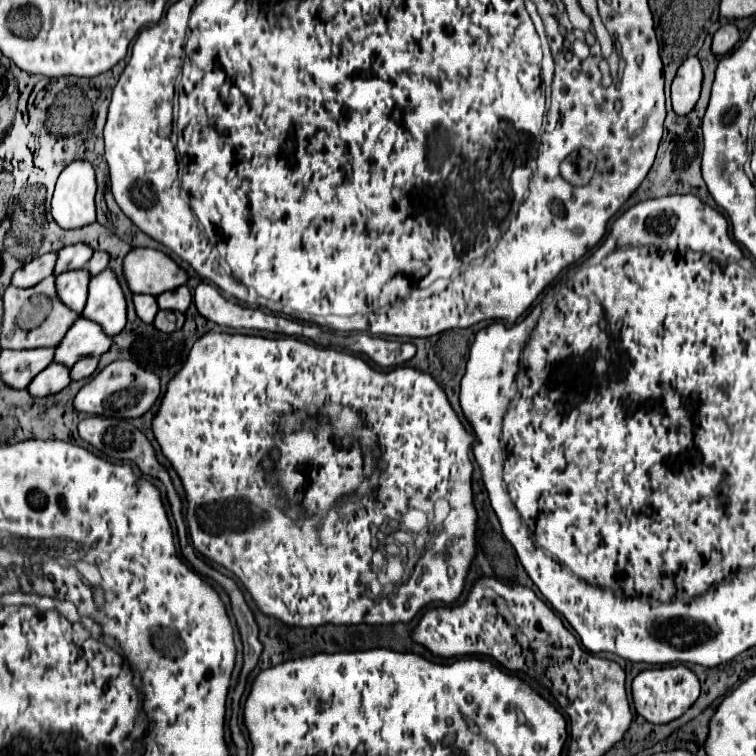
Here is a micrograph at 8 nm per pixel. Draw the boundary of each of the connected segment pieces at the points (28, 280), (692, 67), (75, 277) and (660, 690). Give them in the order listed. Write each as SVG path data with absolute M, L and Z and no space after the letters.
M46 253L42 257L32 259L30 263L26 263L24 267L20 267L14 275L12 275L12 283L14 287L32 287L36 283L40 283L44 277L52 275L56 263L56 253Z
M688 57L672 81L672 107L676 115L688 115L698 97L702 85L702 67L696 57Z
M76 269L76 271L66 271L56 277L56 293L58 299L78 315L82 313L86 305L86 291L88 291L88 281L90 275L86 269Z
M684 665L644 669L632 681L634 707L636 707L638 715L642 715L650 723L670 723L670 721L678 719L692 707L692 703L698 699L698 695L700 695L698 677Z

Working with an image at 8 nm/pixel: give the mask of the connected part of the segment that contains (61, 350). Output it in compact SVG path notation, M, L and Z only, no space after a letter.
M84 317L76 319L76 323L68 329L64 339L56 345L54 363L64 363L64 367L72 367L82 357L100 357L110 349L110 337L106 337L98 323L92 323Z

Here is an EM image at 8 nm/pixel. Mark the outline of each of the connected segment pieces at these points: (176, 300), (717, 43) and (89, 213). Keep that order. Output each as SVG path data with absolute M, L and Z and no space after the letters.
M182 285L182 287L176 287L172 291L166 291L166 293L158 295L156 299L158 299L158 307L160 309L172 309L172 311L184 313L188 309L190 301L192 301L192 295L190 295L188 287Z
M724 25L714 33L712 39L712 53L714 55L726 55L728 51L732 51L732 47L738 41L738 29L734 25Z
M88 161L70 163L58 177L52 195L52 217L62 229L86 227L96 221L94 209L96 179L94 169Z

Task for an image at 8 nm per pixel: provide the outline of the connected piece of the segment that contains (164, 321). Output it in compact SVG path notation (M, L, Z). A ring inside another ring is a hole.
M158 311L156 319L154 319L154 327L166 333L172 333L176 329L176 319L172 315L172 311Z

